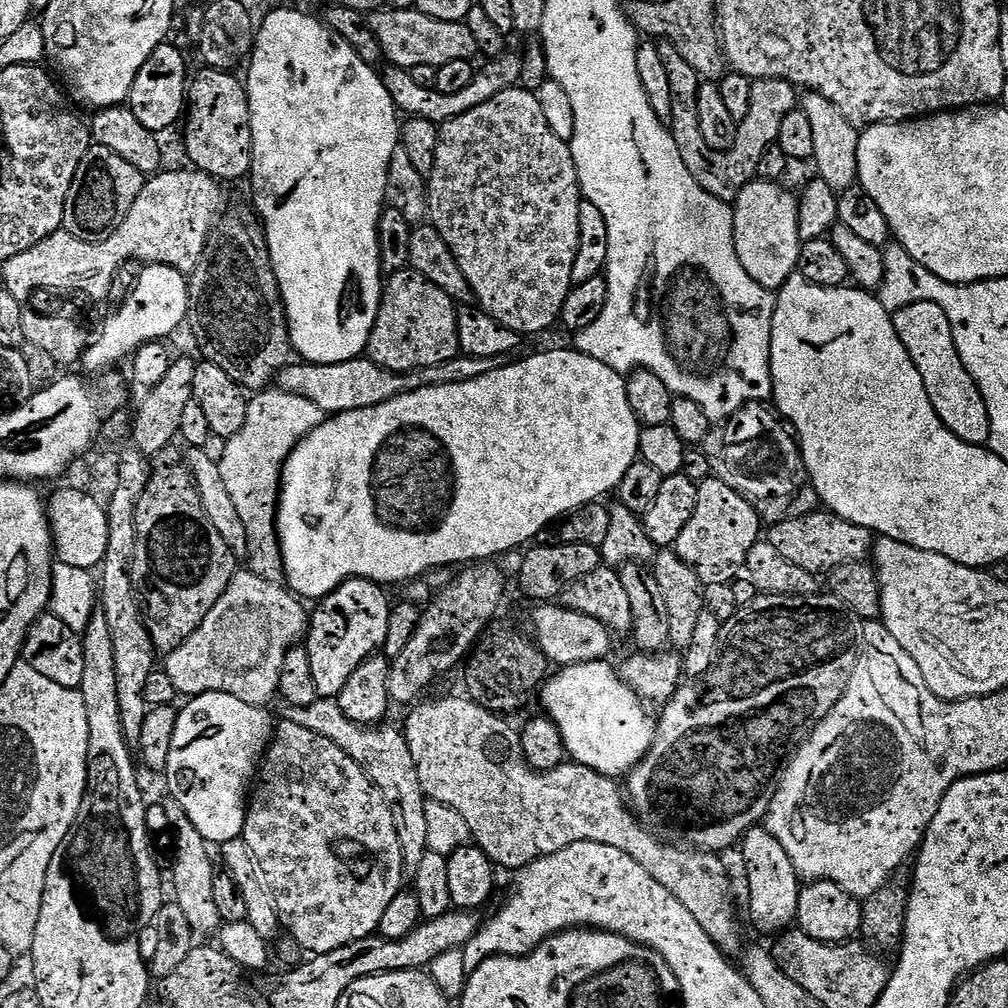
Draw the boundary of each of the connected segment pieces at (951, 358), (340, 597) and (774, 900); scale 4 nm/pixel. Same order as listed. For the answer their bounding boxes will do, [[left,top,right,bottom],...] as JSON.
[[892,302,992,445],[306,579,392,698],[741,826,802,934]]

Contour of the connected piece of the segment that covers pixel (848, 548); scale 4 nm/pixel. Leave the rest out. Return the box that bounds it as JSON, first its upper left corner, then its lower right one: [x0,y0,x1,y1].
[766,510,874,574]

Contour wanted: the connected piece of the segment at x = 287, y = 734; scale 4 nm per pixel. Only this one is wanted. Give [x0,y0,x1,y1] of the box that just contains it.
[244,719,406,956]

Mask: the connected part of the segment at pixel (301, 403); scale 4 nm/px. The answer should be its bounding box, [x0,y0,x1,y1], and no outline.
[219,390,326,584]

